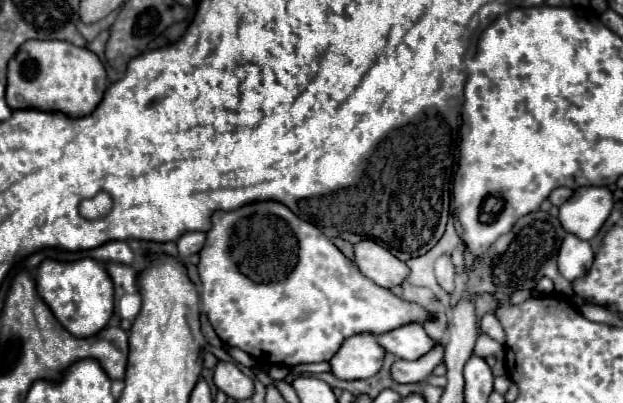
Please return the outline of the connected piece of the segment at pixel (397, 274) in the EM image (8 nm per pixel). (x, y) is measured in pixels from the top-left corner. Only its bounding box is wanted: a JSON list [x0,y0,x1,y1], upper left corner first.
[353,240,409,288]

